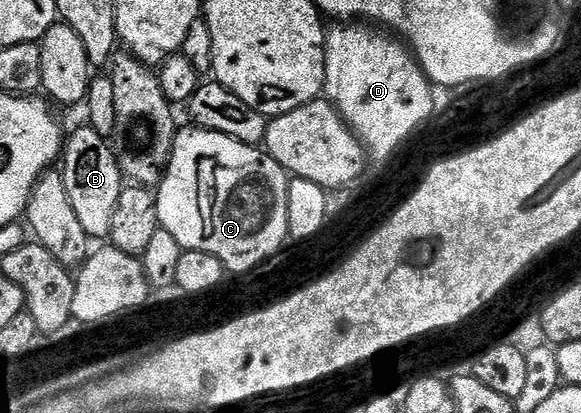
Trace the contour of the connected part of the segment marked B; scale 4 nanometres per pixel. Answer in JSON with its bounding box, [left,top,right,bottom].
[62,127,122,239]

